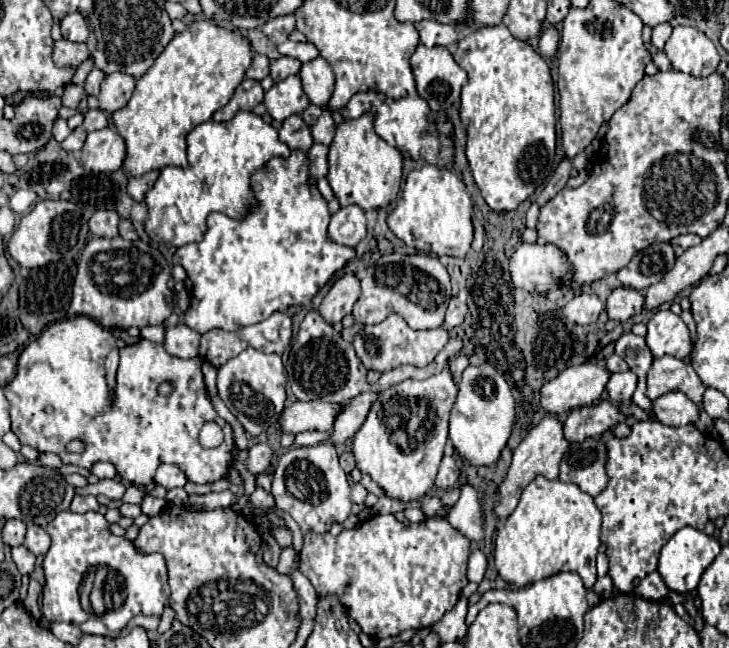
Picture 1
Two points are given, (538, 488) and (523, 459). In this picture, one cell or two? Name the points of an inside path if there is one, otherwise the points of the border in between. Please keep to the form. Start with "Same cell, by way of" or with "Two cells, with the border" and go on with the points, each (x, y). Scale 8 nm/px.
Two cells, with the border (500, 524), (503, 524), (506, 518), (516, 509), (524, 488), (536, 476), (542, 475), (548, 478), (548, 480), (559, 479)

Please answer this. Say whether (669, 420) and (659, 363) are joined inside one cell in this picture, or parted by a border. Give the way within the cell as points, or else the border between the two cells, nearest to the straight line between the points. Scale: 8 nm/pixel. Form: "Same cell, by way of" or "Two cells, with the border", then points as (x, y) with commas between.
Two cells, with the border (652, 401), (670, 392), (683, 392), (693, 403), (701, 405)

